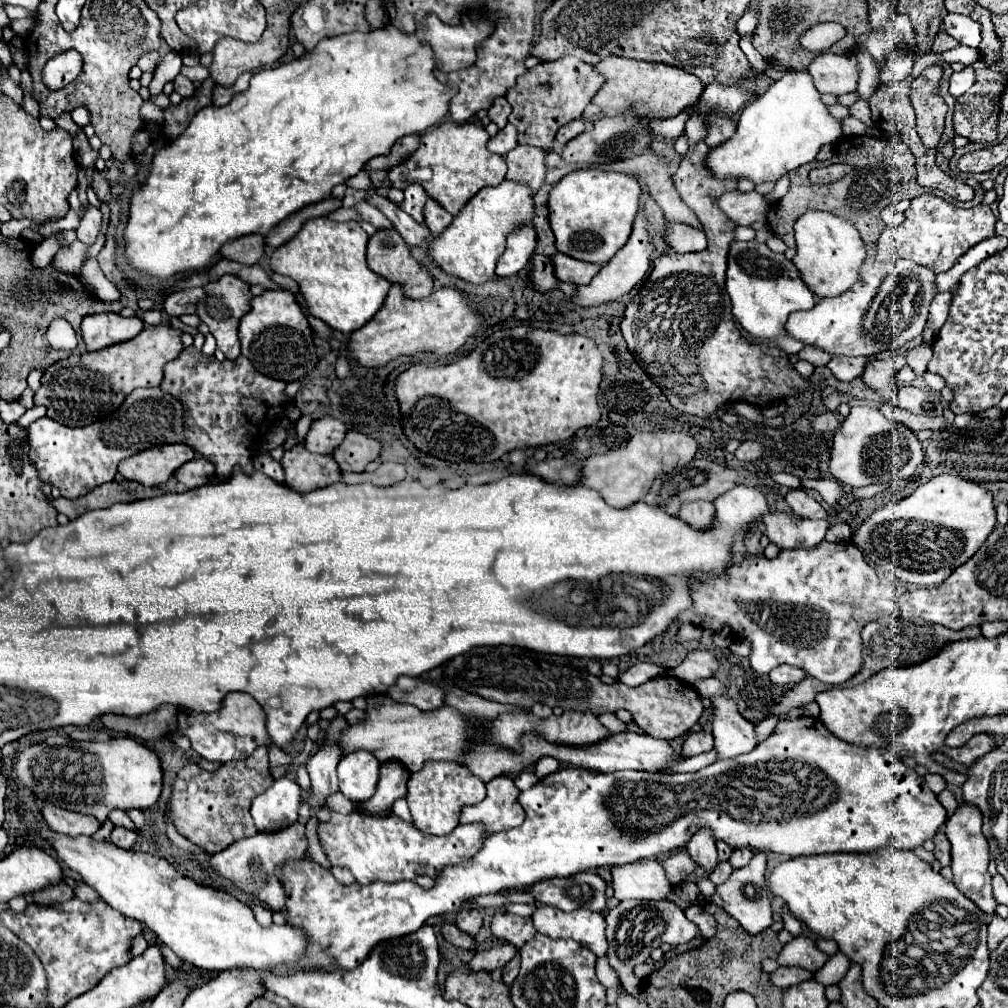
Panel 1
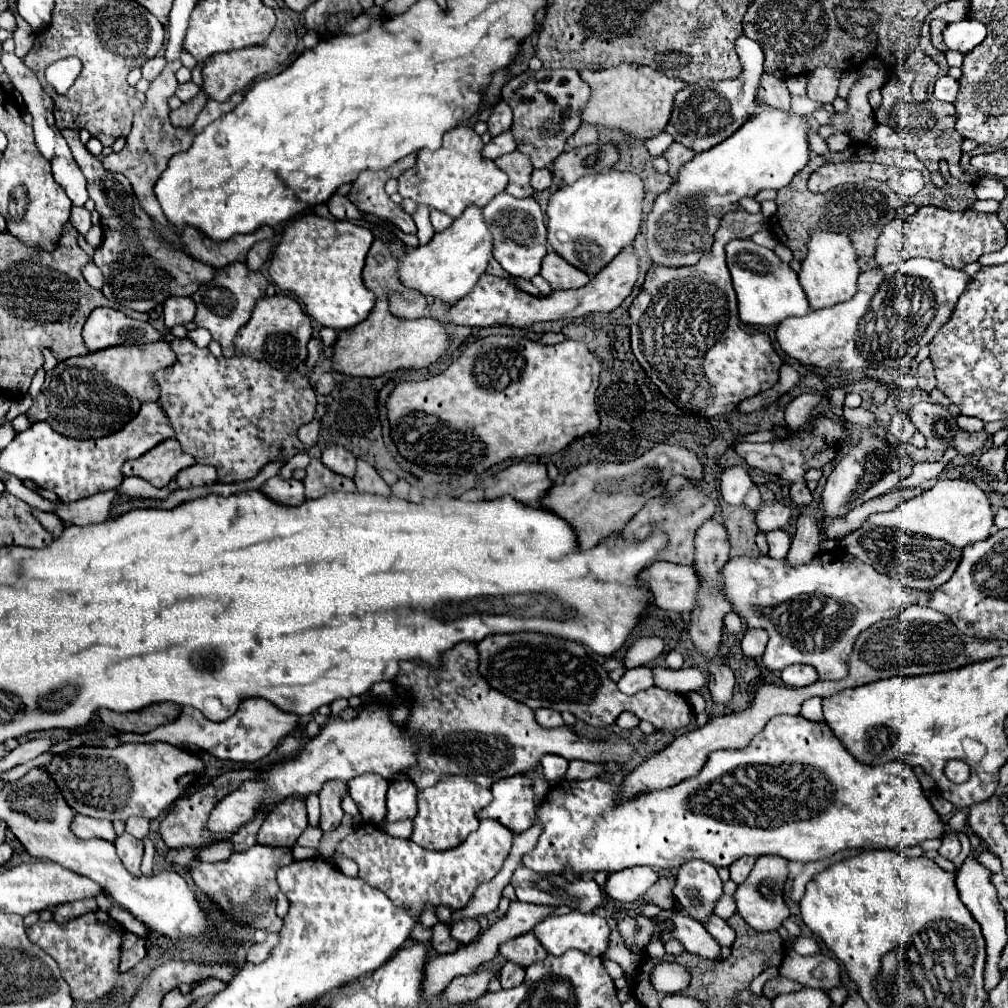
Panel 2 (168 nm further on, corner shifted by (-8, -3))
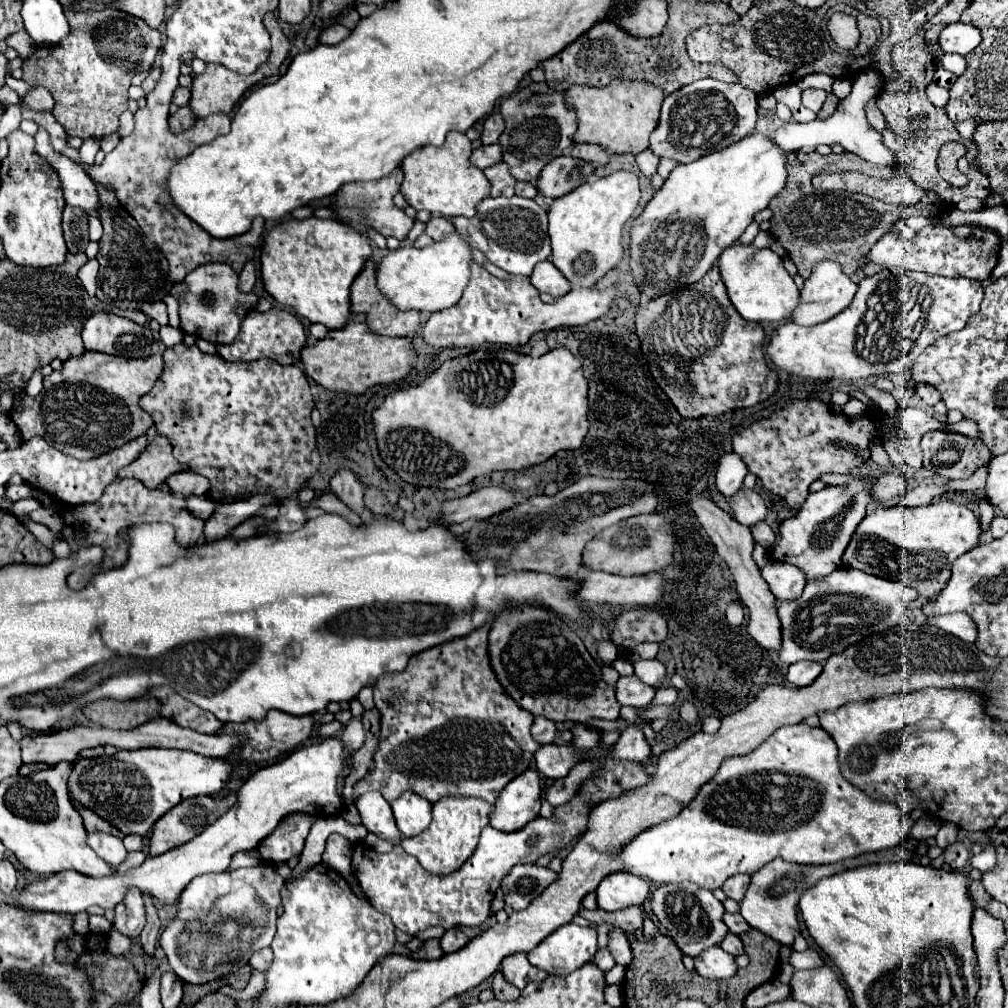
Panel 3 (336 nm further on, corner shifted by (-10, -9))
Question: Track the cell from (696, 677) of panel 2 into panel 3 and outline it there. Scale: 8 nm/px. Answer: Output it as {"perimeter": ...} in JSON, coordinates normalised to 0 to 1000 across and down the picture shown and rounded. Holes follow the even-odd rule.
{"perimeter":[[[651,654],[633,656],[633,658],[629,658],[629,660],[631,660],[629,668],[631,668],[639,678],[643,678],[643,680],[647,680],[647,682],[655,682],[657,676],[661,674],[661,662],[659,662],[655,656],[651,656]]]}

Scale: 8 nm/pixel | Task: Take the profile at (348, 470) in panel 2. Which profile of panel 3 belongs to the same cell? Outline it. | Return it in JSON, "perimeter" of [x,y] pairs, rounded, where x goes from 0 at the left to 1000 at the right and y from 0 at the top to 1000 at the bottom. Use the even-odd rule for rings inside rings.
{"perimeter":[[[337,465],[329,471],[327,475],[327,485],[343,499],[347,501],[353,509],[359,509],[361,505],[361,497],[359,497],[359,491],[361,491],[361,483],[359,479],[355,477],[355,473],[345,467],[345,465]]]}

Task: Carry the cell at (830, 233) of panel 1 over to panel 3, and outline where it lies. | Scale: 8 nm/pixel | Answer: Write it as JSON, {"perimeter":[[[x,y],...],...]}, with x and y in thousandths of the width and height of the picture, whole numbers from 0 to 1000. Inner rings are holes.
{"perimeter":[[[813,259],[808,263],[804,275],[798,279],[798,285],[794,289],[794,307],[788,309],[786,318],[790,318],[792,322],[812,322],[815,318],[821,318],[845,301],[849,289],[851,283],[833,267],[829,259]]]}

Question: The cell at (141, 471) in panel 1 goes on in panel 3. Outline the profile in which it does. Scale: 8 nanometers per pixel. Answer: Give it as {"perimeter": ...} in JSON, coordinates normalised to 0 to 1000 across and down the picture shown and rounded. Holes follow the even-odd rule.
{"perimeter":[[[155,432],[135,457],[117,467],[117,473],[131,473],[141,477],[147,485],[157,485],[169,471],[179,469],[183,465],[187,463],[173,455],[171,441],[167,439],[167,436]]]}

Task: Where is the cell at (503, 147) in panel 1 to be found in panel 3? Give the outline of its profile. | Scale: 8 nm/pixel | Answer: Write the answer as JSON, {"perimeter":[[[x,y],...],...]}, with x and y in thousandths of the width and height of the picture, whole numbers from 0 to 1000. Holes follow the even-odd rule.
{"perimeter":[[[492,142],[492,144],[482,144],[482,146],[476,146],[468,152],[468,162],[474,166],[478,164],[478,168],[482,166],[488,166],[492,162],[498,160],[498,146]]]}

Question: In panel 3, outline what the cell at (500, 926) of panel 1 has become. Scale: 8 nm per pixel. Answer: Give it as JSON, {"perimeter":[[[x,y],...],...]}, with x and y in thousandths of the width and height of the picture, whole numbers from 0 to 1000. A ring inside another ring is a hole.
{"perimeter":[[[512,945],[508,949],[502,949],[498,953],[498,965],[514,981],[520,981],[524,973],[536,973],[542,967],[542,963],[534,963],[534,959],[528,959],[528,955],[524,955],[522,945]]]}

